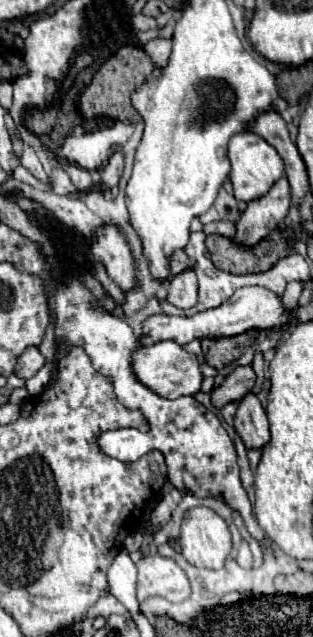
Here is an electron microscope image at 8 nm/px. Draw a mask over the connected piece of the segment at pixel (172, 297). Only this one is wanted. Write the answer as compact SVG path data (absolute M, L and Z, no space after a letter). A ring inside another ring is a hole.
M194 270L174 274L170 280L168 300L178 308L192 308L198 302L198 280Z

